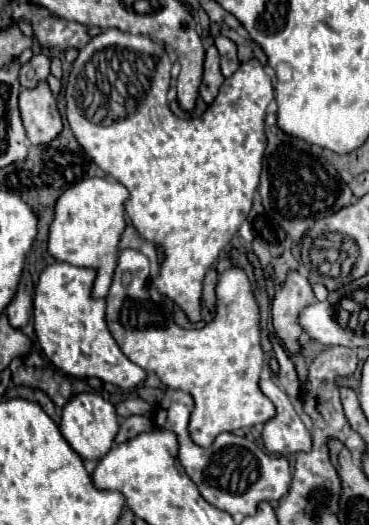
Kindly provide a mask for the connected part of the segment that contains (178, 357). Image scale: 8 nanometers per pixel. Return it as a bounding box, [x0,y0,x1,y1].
[107,250,275,448]

